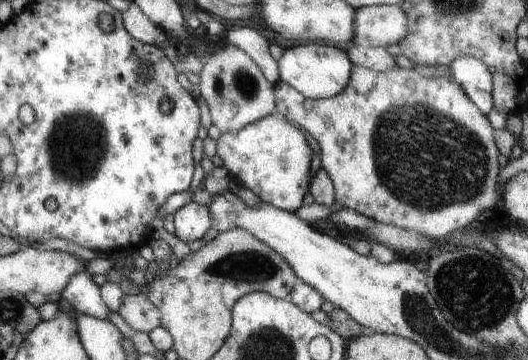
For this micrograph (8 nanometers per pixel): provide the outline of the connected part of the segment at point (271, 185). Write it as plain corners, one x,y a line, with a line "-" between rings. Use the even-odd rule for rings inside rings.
275,112
240,131
221,134
216,154
230,179
251,190
263,204
285,212
295,212
302,205
310,185
310,162
314,154
299,128

